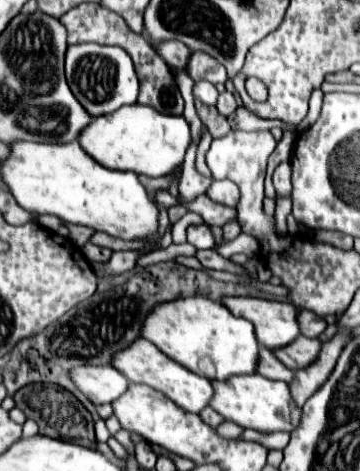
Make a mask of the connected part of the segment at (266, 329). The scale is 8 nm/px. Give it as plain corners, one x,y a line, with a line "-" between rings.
227,297
223,303
235,317
251,321
257,341
271,351
287,347
301,335
297,321
299,311
291,303
253,297

